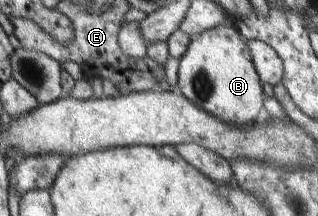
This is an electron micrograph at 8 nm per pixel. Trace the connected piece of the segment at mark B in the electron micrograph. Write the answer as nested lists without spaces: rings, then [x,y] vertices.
[[[232,21],[192,37],[189,50],[180,59],[180,92],[208,113],[235,126],[251,126],[264,118],[266,96],[262,82],[249,48],[249,40]]]

